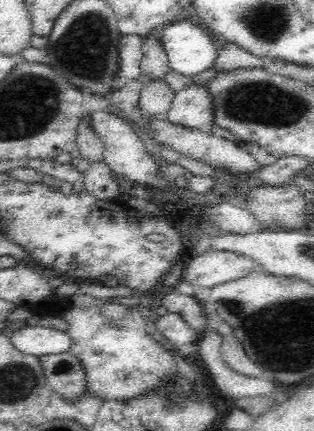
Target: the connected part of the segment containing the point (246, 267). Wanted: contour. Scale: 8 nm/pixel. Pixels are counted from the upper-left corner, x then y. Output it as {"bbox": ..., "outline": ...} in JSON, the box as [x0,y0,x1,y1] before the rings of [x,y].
{"bbox":[183,252,258,288],"outline":[[[205,252],[187,262],[183,280],[195,286],[211,288],[211,286],[243,278],[253,273],[256,267],[258,265],[252,258],[241,253]]]}

